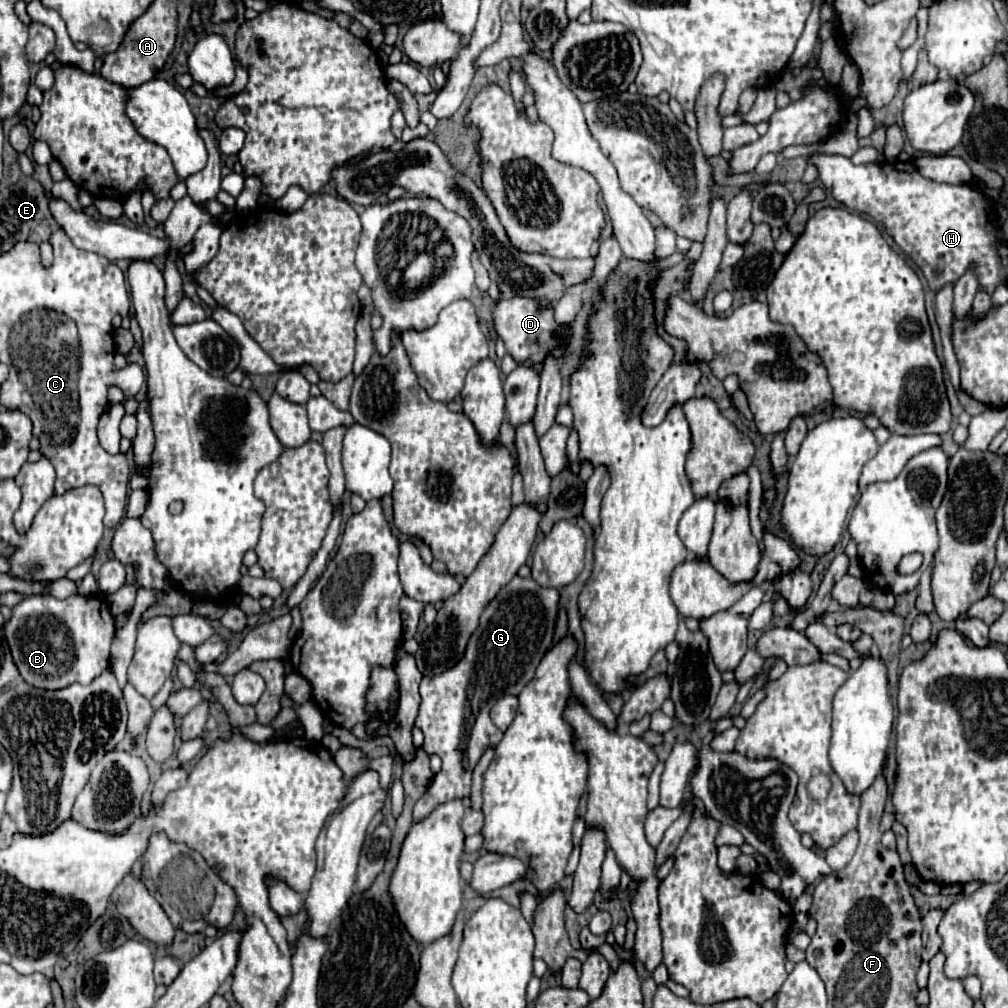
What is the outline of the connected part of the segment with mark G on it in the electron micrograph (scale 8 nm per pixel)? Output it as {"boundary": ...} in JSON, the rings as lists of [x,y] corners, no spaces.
{"boundary":[[[515,577],[483,611],[479,629],[469,639],[463,659],[451,671],[443,671],[443,675],[435,679],[423,677],[419,687],[421,709],[417,727],[425,735],[423,749],[429,755],[439,755],[443,767],[433,777],[427,793],[417,801],[413,823],[429,817],[439,805],[469,795],[471,771],[479,763],[483,751],[494,748],[503,737],[489,719],[491,705],[505,695],[519,695],[533,679],[537,665],[551,647],[557,609],[557,589],[545,589],[531,577]]]}

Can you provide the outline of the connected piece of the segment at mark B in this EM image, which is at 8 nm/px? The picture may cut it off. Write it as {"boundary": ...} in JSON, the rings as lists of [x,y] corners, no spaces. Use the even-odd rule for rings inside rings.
{"boundary":[[[79,593],[57,599],[35,595],[13,607],[13,617],[5,623],[5,637],[13,661],[23,681],[37,689],[65,689],[71,683],[89,685],[109,669],[109,645],[115,635],[115,621],[107,601],[101,597],[81,597]]]}

